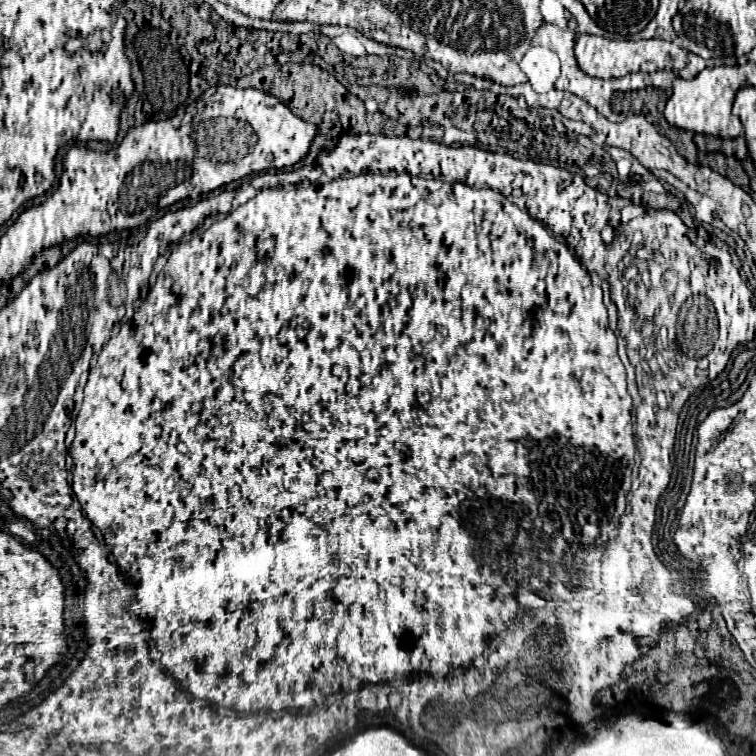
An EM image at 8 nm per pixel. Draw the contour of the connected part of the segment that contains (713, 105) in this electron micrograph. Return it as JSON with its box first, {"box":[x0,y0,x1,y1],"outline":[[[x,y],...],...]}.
{"box":[665,64,743,138],"outline":[[[737,64],[705,68],[691,80],[677,76],[673,82],[673,96],[669,98],[669,102],[665,106],[665,118],[671,126],[683,128],[683,130],[711,134],[711,136],[719,136],[719,138],[735,138],[741,134],[743,126],[733,116],[731,106],[733,106],[735,92],[741,86],[743,86],[743,80],[741,80],[741,72],[739,72]]]}

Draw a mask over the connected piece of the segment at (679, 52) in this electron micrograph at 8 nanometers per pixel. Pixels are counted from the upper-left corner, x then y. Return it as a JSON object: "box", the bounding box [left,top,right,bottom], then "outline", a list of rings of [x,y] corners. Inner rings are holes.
{"box":[575,34,687,80],"outline":[[[581,34],[575,40],[575,60],[587,76],[607,80],[607,78],[617,78],[617,76],[627,76],[631,72],[639,72],[643,68],[643,60],[645,60],[645,72],[681,70],[687,64],[687,50],[673,42],[665,42],[659,38],[631,42],[631,40],[609,40],[601,36]]]}

